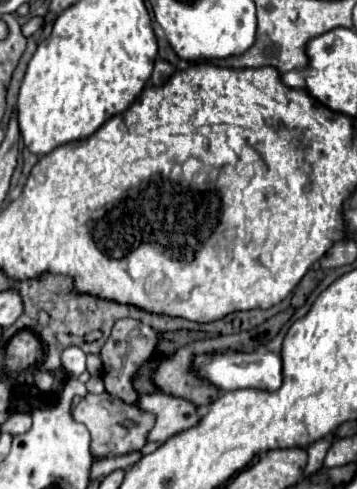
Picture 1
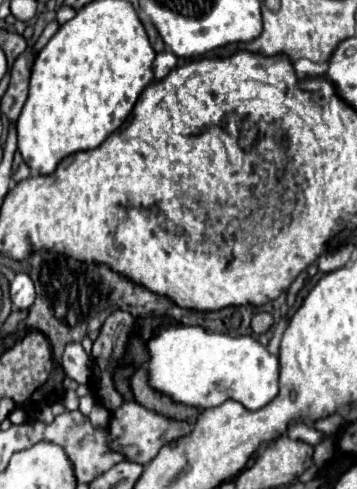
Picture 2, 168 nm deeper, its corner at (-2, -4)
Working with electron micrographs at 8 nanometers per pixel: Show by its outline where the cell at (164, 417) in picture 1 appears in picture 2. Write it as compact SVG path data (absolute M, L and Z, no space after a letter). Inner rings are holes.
M124 402L118 410L112 412L110 422L108 422L108 440L110 440L110 448L114 452L120 452L124 456L124 460L128 462L138 462L142 466L146 466L164 444L170 444L172 440L178 440L182 436L186 436L192 428L186 422L176 422L170 420L166 416L160 416L152 410L146 410L144 406L136 404L136 402Z

